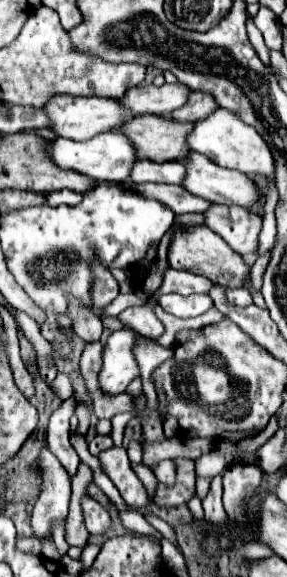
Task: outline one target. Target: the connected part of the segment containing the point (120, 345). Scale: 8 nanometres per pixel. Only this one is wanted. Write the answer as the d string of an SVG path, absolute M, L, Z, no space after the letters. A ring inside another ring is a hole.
M122 328L108 336L102 352L102 370L98 374L100 390L104 394L116 396L126 392L126 386L132 382L132 378L140 374L132 356L132 346L134 334L130 330Z

